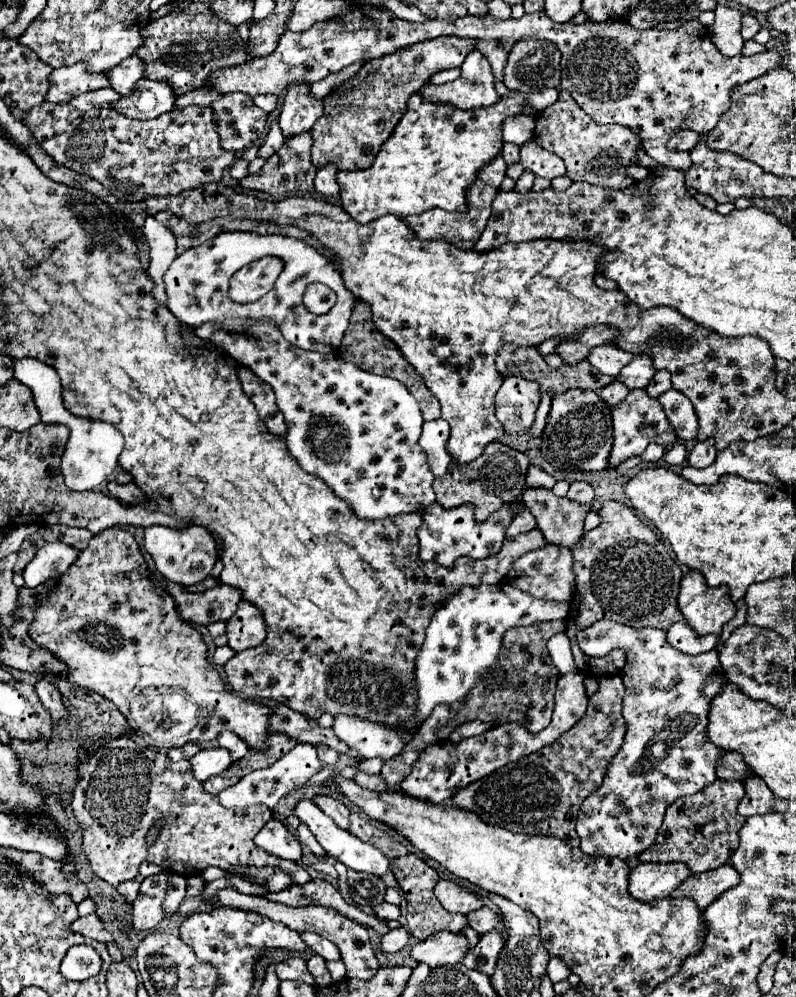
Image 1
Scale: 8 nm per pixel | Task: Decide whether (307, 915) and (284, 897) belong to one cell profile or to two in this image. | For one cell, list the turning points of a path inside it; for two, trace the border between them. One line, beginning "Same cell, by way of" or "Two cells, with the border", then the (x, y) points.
Two cells, with the border (265, 897), (273, 902), (291, 906), (291, 908), (302, 906), (333, 908), (339, 914), (347, 916), (347, 918), (363, 926)

